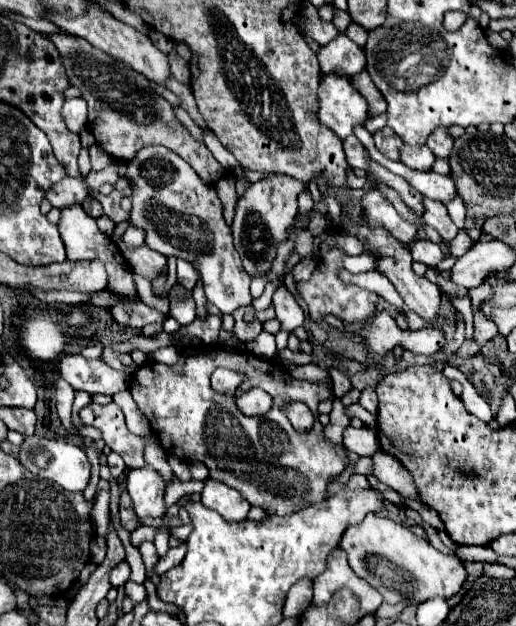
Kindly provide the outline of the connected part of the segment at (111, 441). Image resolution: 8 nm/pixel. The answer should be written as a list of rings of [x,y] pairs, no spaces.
[[[91,402],[79,412],[79,418],[85,426],[93,426],[101,432],[105,444],[125,460],[127,468],[141,468],[141,464],[145,464],[143,450],[147,438],[135,436],[127,430],[123,412],[117,404],[109,402],[107,406],[101,406]]]

